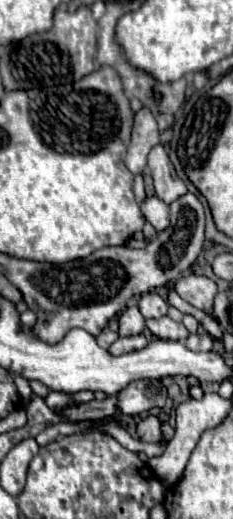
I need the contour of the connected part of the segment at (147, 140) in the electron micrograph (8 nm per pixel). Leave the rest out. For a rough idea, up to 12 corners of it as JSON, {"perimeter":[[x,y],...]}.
{"perimeter":[[148,108],[136,112],[126,166],[142,174],[160,130]]}

